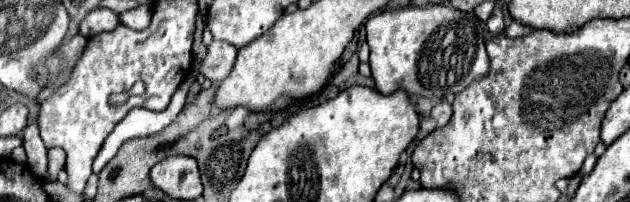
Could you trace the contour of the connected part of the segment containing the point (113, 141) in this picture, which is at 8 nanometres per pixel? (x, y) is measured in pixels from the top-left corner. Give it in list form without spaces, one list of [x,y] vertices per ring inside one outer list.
[[[186,78],[182,82],[182,86],[176,90],[176,94],[172,96],[172,102],[166,110],[162,112],[152,112],[152,110],[144,110],[144,108],[134,108],[132,112],[128,112],[128,116],[114,128],[114,132],[106,138],[102,150],[98,152],[96,160],[94,160],[94,174],[98,174],[118,152],[118,148],[134,138],[146,138],[152,134],[158,134],[160,130],[164,130],[174,116],[184,108],[186,104],[186,96],[188,90],[192,86],[192,78]]]

